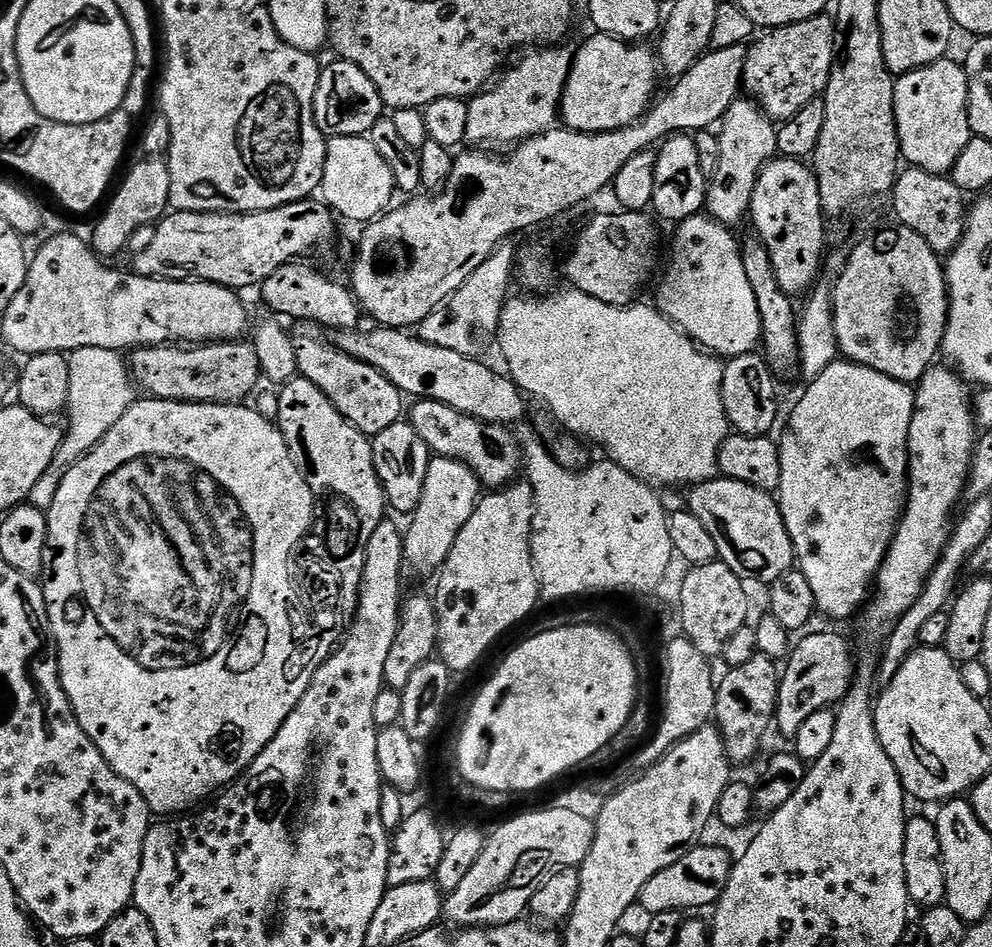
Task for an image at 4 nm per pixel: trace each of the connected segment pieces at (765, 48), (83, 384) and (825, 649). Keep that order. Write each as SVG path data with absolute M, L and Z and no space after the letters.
M821 14L797 24L765 31L761 36L764 37L760 41L757 39L749 47L742 88L771 120L783 122L794 118L794 114L798 114L798 110L802 110L802 106L806 106L811 100L823 97L824 87L828 84L838 55L836 22L831 15Z
M79 348L68 356L70 366L70 398L66 409L68 416L68 432L63 433L58 454L54 454L54 462L46 466L46 474L38 478L38 486L28 495L27 503L36 508L47 510L54 506L54 494L58 494L58 486L62 486L62 478L79 460L107 434L126 414L126 410L137 399L138 389L129 373L125 357L118 352L101 348Z
M832 632L807 633L795 643L785 661L777 694L774 724L788 740L795 739L798 729L816 712L837 705L855 680L856 660L847 640Z

